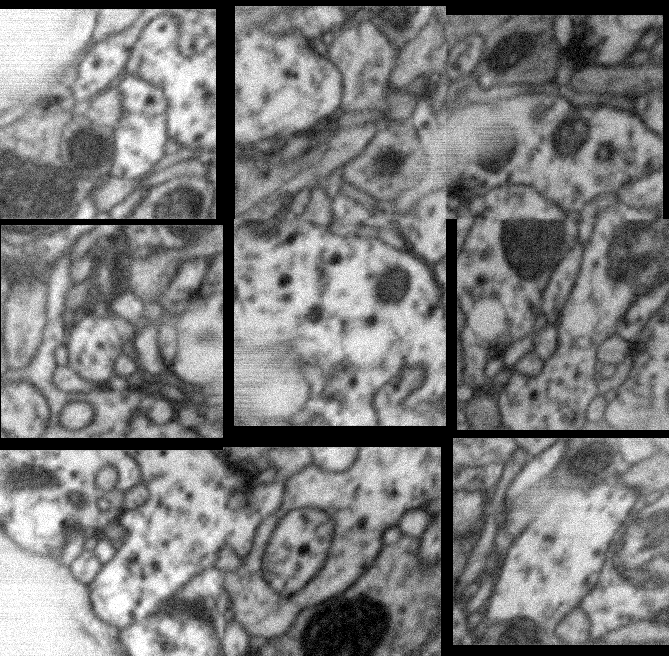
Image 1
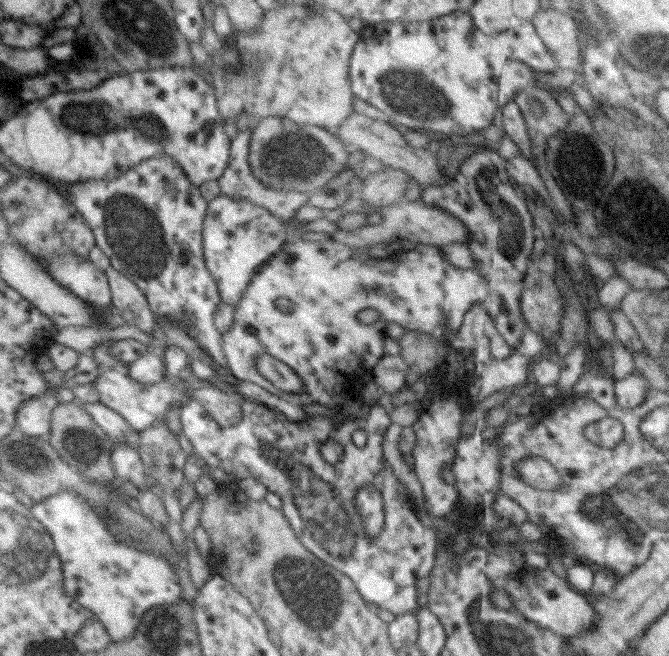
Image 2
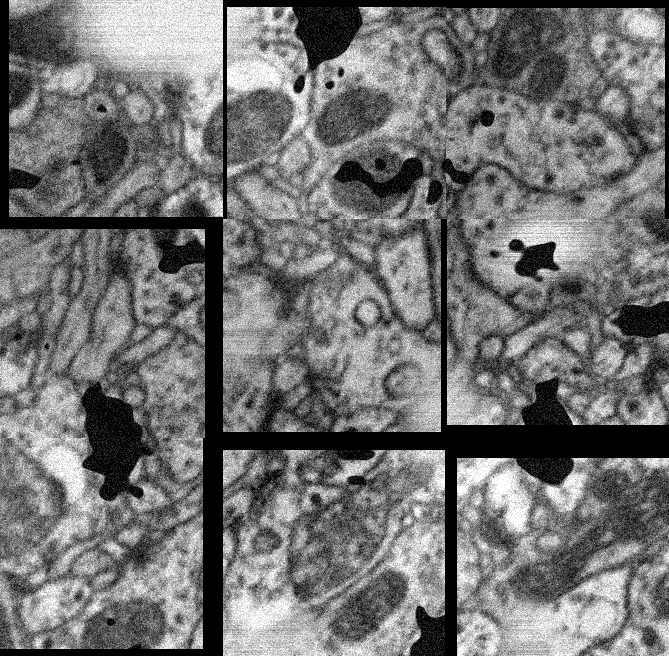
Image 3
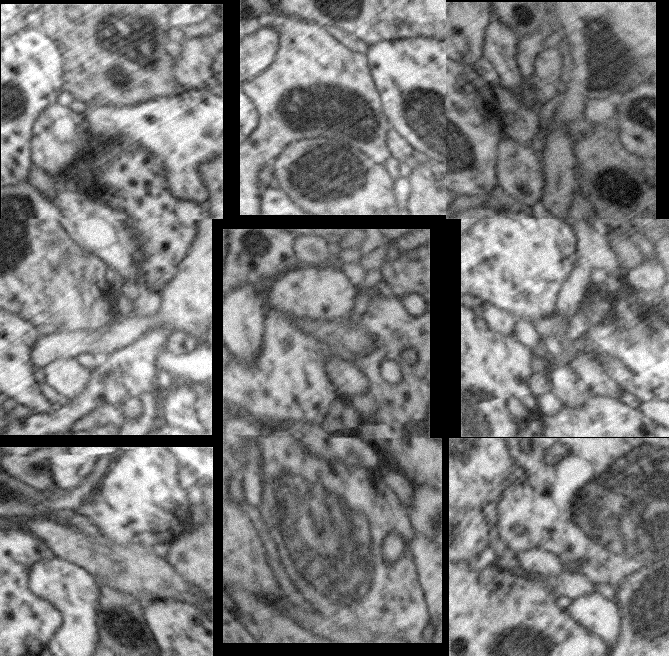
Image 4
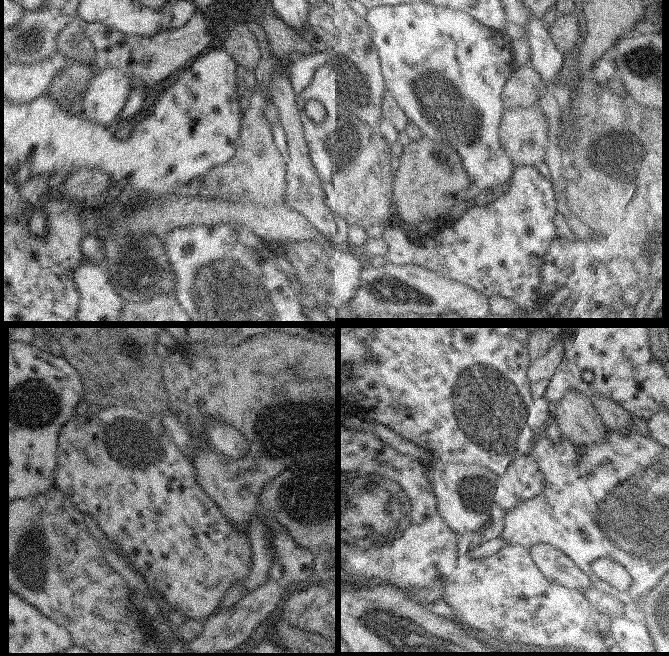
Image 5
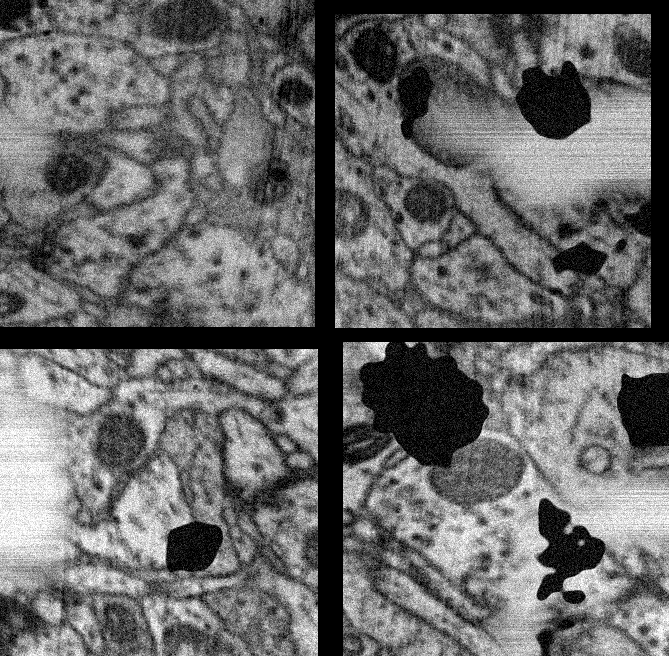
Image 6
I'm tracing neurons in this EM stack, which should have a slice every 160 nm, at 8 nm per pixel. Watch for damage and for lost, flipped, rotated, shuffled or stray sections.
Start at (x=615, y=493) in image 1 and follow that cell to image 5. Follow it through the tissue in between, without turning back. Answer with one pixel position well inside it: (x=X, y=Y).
(x=99, y=307)

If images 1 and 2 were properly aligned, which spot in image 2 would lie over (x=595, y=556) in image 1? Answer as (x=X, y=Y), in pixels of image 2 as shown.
(x=73, y=555)

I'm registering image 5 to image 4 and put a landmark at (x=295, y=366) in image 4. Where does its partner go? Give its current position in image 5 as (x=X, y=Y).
(x=324, y=0)

